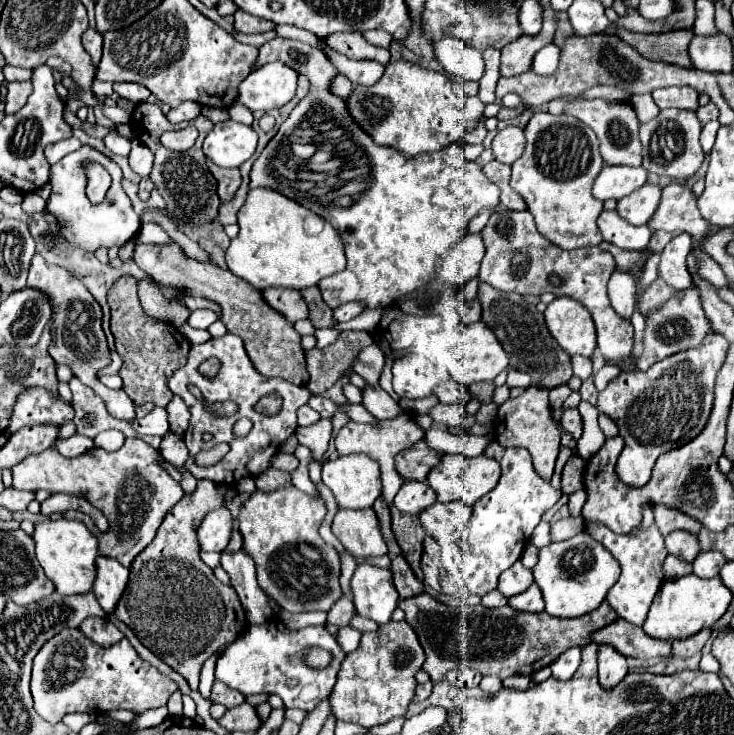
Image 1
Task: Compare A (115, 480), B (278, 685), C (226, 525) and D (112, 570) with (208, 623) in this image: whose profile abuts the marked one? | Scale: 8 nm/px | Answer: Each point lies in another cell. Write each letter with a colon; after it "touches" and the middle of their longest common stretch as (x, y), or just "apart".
A: touches (156, 530)
B: touches (236, 638)
C: touches (201, 521)
D: touches (123, 591)

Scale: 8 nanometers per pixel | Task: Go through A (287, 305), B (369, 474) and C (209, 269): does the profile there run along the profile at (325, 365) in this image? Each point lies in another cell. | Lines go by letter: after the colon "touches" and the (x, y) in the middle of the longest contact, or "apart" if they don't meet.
A: apart
B: apart
C: touches (306, 367)

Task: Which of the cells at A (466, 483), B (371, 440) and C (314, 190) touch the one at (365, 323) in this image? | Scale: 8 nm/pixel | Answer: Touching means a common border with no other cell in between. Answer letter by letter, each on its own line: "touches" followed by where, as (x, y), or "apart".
A: apart
B: apart
C: touches (373, 308)

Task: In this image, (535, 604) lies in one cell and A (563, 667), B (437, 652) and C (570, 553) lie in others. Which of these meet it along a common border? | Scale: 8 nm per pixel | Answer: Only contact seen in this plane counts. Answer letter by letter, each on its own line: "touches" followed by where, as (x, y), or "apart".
A: apart
B: touches (524, 611)
C: touches (541, 593)

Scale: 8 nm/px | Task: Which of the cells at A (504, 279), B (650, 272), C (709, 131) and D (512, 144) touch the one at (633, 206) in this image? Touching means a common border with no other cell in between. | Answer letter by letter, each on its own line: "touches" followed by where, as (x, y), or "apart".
A: apart
B: apart
C: apart
D: apart

